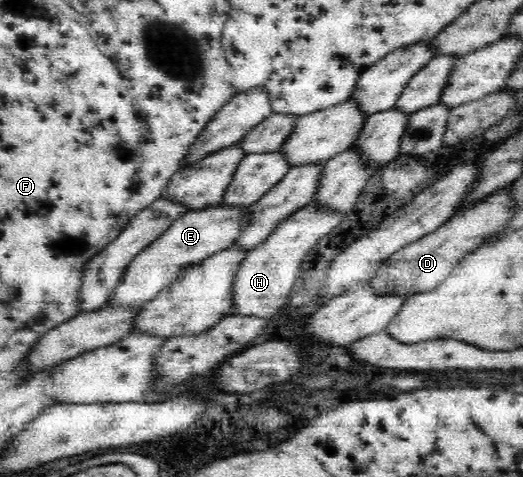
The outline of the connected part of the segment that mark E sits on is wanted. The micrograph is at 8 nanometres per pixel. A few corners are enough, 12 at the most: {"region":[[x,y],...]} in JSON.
{"region":[[249,207],[182,214],[133,258],[107,303],[139,306],[231,248]]}

